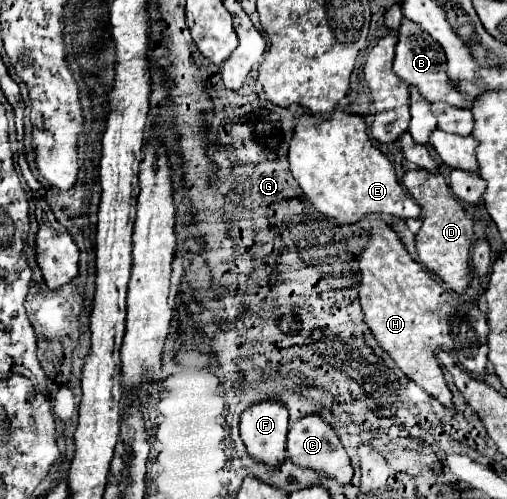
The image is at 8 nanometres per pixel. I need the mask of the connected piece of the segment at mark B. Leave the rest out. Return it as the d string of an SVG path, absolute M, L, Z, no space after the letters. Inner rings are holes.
M402 19L402 25L398 29L398 45L396 45L396 59L394 59L394 73L406 81L408 85L414 85L420 89L422 97L426 97L430 103L444 101L456 107L472 107L472 101L462 99L458 95L458 89L454 83L450 83L446 75L446 55L430 35L426 35L416 23L410 23L410 19Z

